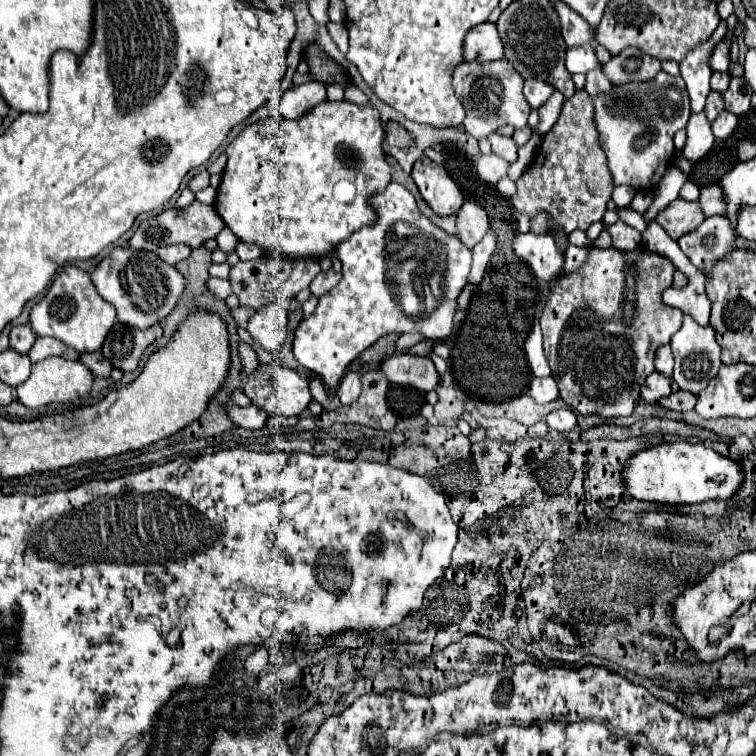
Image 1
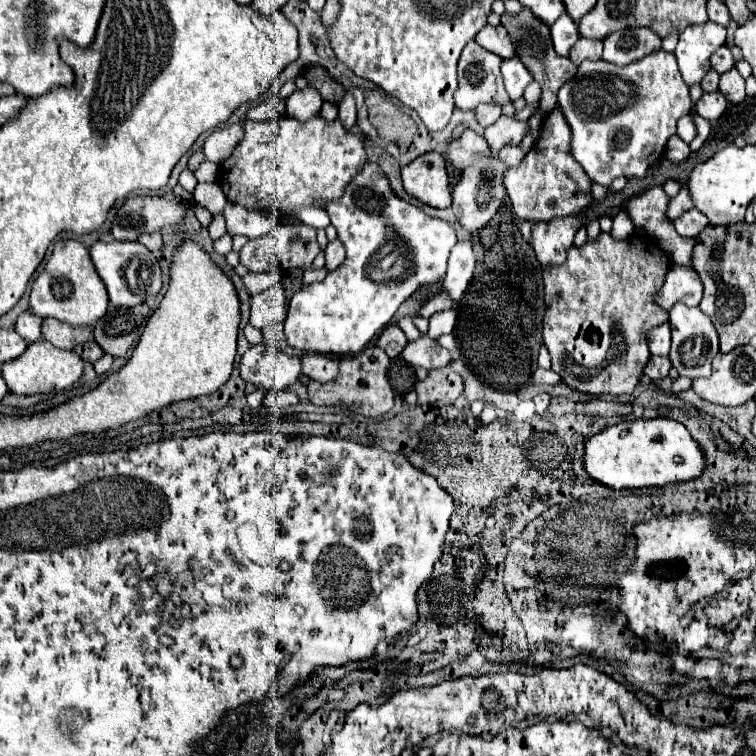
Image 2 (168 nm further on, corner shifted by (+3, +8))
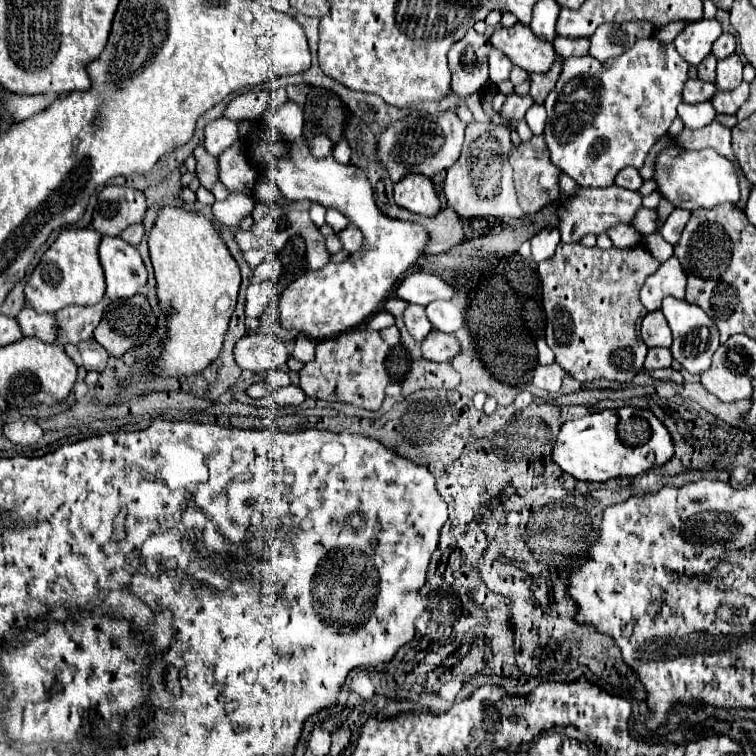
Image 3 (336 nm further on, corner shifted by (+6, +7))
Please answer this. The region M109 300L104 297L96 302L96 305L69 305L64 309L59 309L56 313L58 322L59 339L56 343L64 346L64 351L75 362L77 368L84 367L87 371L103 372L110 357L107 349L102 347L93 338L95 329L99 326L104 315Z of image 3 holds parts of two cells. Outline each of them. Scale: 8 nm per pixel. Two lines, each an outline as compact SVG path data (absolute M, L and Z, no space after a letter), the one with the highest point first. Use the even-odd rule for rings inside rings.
M104 297L96 305L69 305L56 313L59 339L56 343L65 346L67 343L80 343L93 338L99 326L109 300Z
M95 338L86 339L80 343L67 343L64 351L75 362L77 368L84 367L87 371L103 372L110 357L107 349L95 341Z

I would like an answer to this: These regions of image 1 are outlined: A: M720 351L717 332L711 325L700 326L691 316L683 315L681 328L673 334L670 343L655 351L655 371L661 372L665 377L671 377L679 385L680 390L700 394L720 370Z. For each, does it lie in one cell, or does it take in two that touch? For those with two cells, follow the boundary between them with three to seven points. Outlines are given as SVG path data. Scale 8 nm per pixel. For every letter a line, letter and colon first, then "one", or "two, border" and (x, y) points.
A: two, border (670, 343), (669, 347), (673, 355), (671, 376)

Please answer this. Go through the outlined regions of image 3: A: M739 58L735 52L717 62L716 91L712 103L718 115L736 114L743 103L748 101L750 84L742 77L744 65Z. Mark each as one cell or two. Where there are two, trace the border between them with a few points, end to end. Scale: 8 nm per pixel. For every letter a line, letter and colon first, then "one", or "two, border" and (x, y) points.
A: two, border (744, 80), (733, 88), (716, 88)

